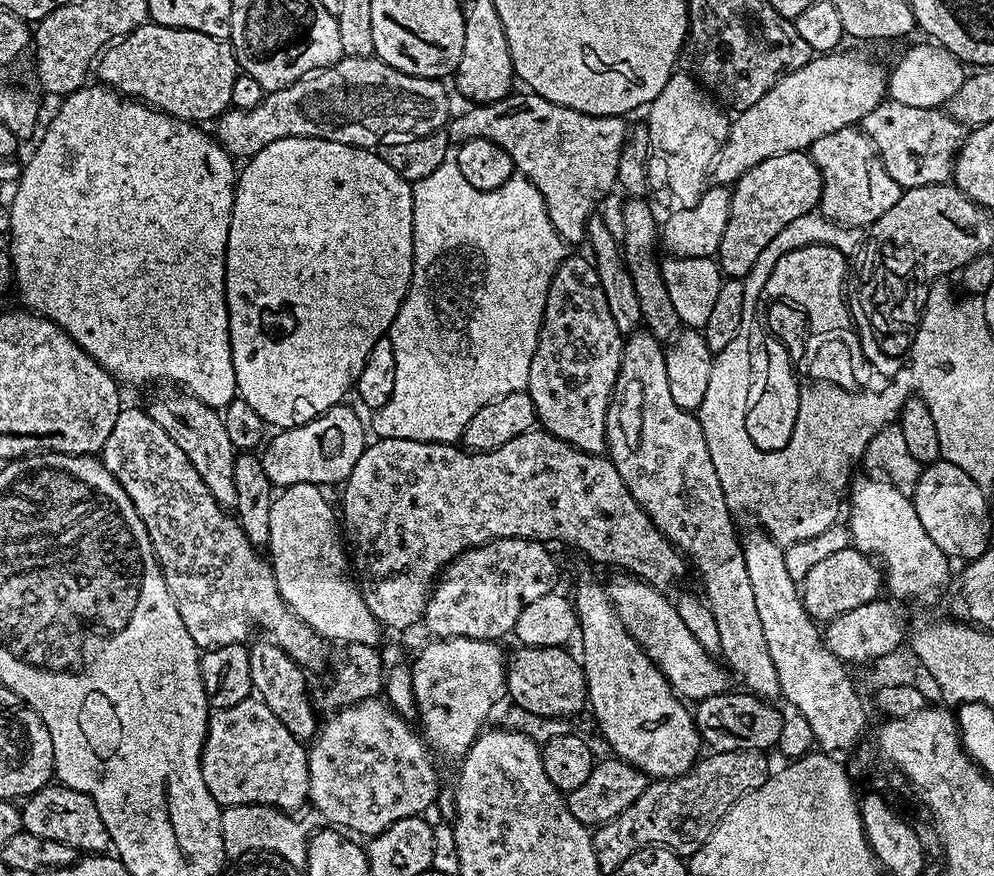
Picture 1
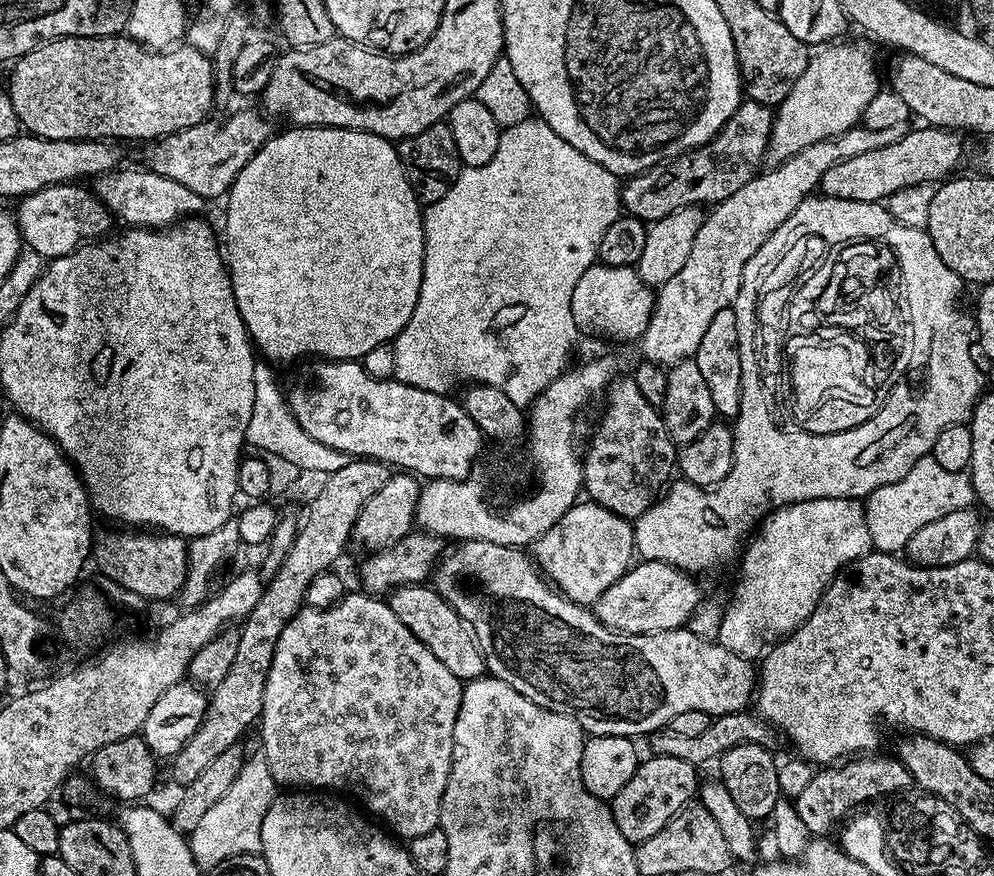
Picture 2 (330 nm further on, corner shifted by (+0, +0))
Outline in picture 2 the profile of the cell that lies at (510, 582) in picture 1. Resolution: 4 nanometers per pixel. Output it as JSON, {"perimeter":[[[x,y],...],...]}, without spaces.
{"perimeter":[[[577,502],[546,530],[546,534],[533,541],[530,551],[537,569],[563,595],[575,604],[592,606],[607,588],[614,586],[614,582],[633,567],[636,529],[633,521],[616,516],[600,504]]]}

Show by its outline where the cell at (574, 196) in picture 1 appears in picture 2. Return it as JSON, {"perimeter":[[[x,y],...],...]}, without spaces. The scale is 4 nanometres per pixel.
{"perimeter":[[[741,99],[738,110],[734,110],[732,117],[710,143],[693,148],[683,156],[674,156],[665,163],[655,164],[636,176],[627,177],[618,195],[619,202],[624,203],[623,211],[637,216],[639,220],[651,222],[666,218],[666,214],[674,214],[674,210],[704,204],[715,206],[730,198],[730,194],[742,190],[742,186],[761,171],[772,133],[773,115],[769,105]]]}

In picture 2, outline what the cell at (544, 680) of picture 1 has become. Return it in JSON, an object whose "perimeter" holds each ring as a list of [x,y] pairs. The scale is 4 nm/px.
{"perimeter":[[[422,583],[393,588],[386,603],[390,610],[394,610],[394,614],[398,614],[402,626],[406,626],[406,630],[410,630],[410,634],[414,634],[414,638],[418,638],[418,642],[422,642],[422,646],[426,646],[426,650],[430,650],[430,654],[434,654],[434,658],[438,658],[438,662],[450,670],[450,674],[462,682],[477,680],[485,675],[484,655],[468,623],[437,594],[435,587]]]}

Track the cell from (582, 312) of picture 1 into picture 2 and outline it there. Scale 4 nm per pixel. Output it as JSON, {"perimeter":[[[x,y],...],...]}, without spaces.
{"perimeter":[[[619,378],[613,379],[611,383],[607,385],[606,393],[608,392],[608,401],[604,404],[604,417],[600,420],[600,425],[596,428],[596,433],[592,436],[592,441],[588,444],[588,449],[583,449],[582,463],[584,466],[584,482],[582,485],[583,491],[588,492],[587,499],[593,504],[600,504],[606,510],[610,510],[616,516],[621,516],[624,520],[635,521],[644,513],[644,511],[652,504],[655,504],[658,497],[661,495],[662,489],[669,483],[670,477],[668,475],[674,472],[674,469],[678,464],[678,448],[677,445],[672,443],[670,434],[666,430],[664,425],[664,418],[659,407],[651,405],[650,402],[646,402],[642,393],[638,390],[638,386],[632,378],[626,378],[626,380],[619,380]]]}

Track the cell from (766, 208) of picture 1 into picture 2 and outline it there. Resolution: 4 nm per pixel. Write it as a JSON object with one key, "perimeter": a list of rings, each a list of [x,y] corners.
{"perimeter":[[[931,126],[913,127],[900,142],[882,146],[878,150],[866,150],[866,154],[854,154],[854,158],[846,158],[830,166],[822,174],[819,191],[830,198],[846,198],[854,202],[874,204],[887,201],[889,196],[903,188],[943,181],[951,177],[960,164],[960,155],[964,152],[960,139],[961,133],[956,130]]]}

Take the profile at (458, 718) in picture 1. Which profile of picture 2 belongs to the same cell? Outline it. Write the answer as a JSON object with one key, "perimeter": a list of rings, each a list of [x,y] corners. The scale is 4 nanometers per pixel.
{"perimeter":[[[360,590],[349,591],[338,603],[329,608],[301,608],[298,614],[294,614],[294,618],[290,618],[286,630],[282,630],[282,638],[278,638],[278,646],[270,662],[266,690],[262,694],[262,710],[258,721],[260,744],[264,747],[262,755],[277,785],[284,787],[285,784],[285,789],[335,790],[349,797],[357,796],[373,812],[371,815],[377,821],[385,820],[380,822],[387,825],[397,837],[411,838],[418,834],[427,834],[440,823],[442,794],[446,790],[446,782],[452,769],[454,722],[458,718],[463,693],[462,681],[454,674],[450,674],[450,670],[446,670],[446,666],[442,666],[442,662],[438,662],[438,658],[434,658],[434,654],[430,654],[430,650],[426,650],[426,646],[422,646],[422,642],[418,642],[418,638],[414,638],[414,634],[410,634],[406,626],[402,626],[398,614],[394,614],[394,610],[390,610],[390,606],[383,599]]]}

